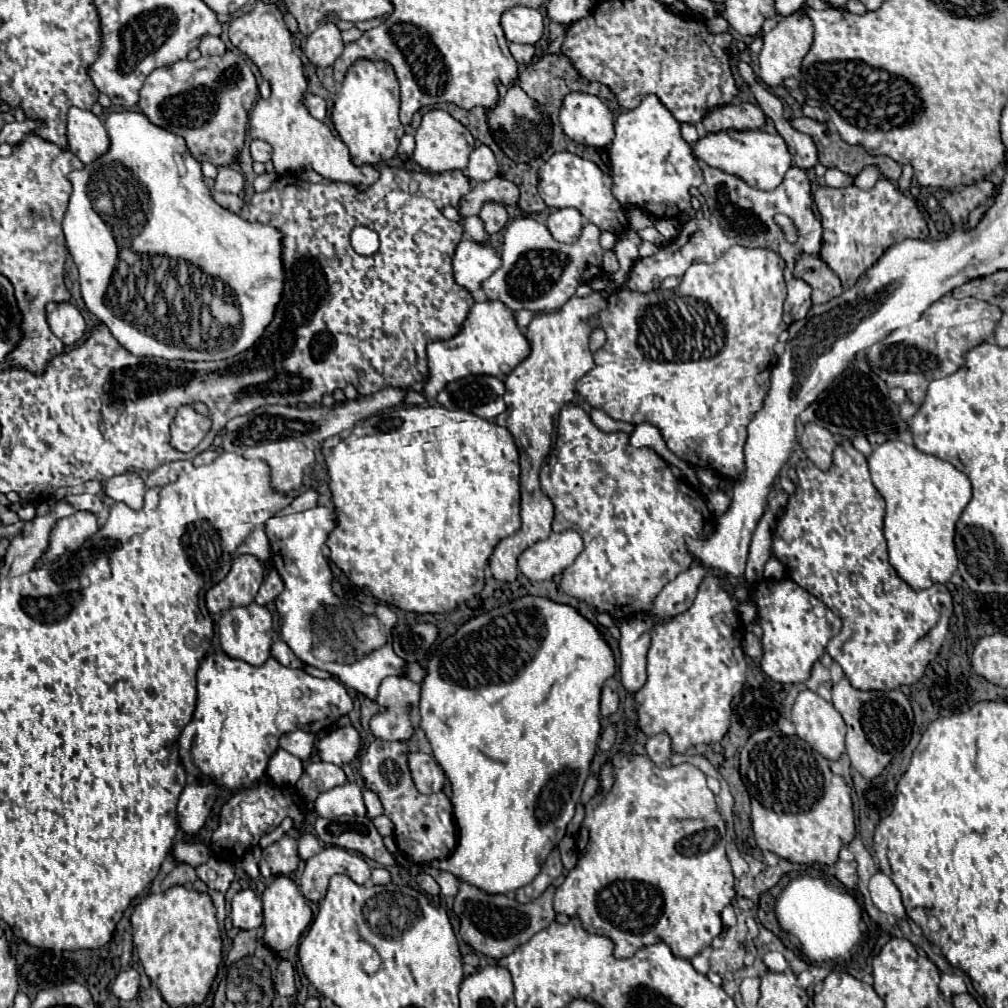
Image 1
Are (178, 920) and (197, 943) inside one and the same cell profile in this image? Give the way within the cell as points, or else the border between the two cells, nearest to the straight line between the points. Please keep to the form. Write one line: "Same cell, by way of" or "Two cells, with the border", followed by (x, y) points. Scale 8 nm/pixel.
Same cell, by way of (196, 943)

